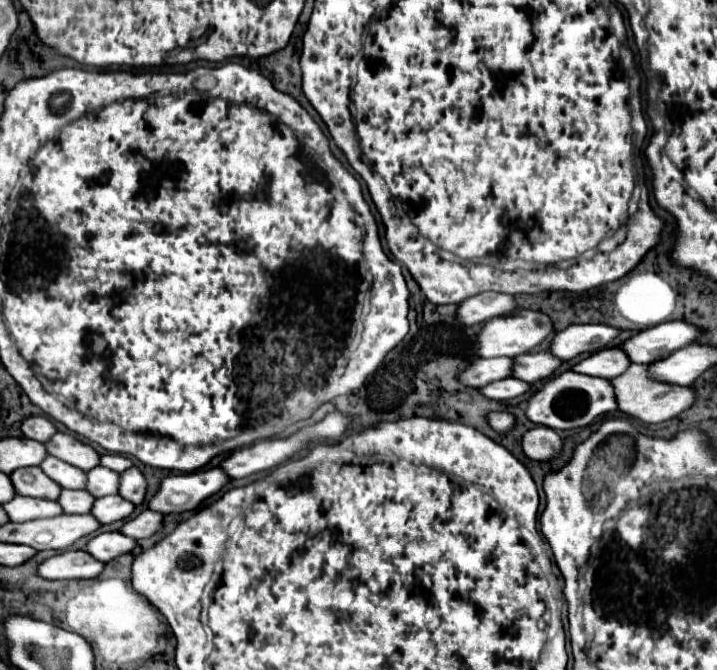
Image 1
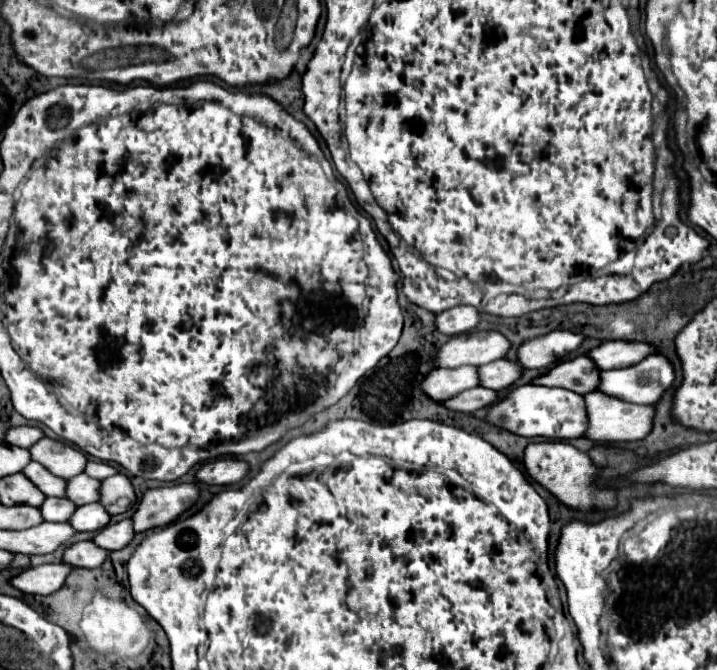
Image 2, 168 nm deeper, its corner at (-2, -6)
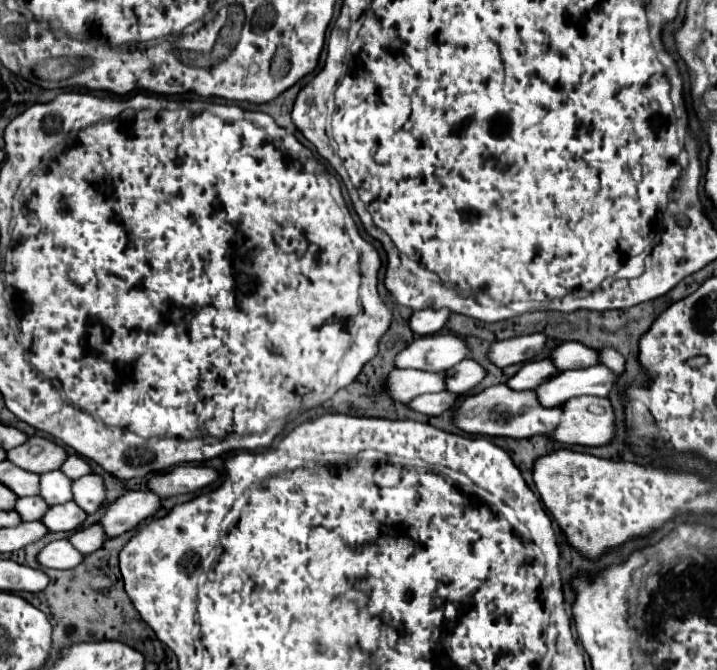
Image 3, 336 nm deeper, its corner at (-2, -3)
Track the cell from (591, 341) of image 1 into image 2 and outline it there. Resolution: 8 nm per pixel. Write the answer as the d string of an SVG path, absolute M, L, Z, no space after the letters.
M555 330L545 336L537 336L523 342L517 348L517 362L523 368L549 368L557 360L561 360L563 354L579 348L581 342L583 336L565 330Z

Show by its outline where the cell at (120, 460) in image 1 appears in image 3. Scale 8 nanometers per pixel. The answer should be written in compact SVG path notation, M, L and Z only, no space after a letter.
M71 455L71 457L67 457L67 461L63 463L61 471L63 471L69 479L77 479L77 477L89 475L93 469L91 469L91 465L89 465L83 457L79 457L79 455Z

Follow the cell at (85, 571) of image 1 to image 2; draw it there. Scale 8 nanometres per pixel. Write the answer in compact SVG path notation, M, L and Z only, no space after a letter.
M43 564L43 566L37 566L37 568L25 568L21 570L17 576L13 576L9 580L9 584L17 590L21 590L23 594L41 594L41 596L47 596L47 594L53 594L57 592L67 574L69 574L71 566L69 564Z

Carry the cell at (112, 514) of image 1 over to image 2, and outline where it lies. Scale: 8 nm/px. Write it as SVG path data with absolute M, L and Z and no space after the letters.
M93 502L93 504L79 506L73 512L73 516L69 518L69 524L71 524L71 528L93 528L93 530L101 530L101 528L107 526L109 518L111 516L105 510L101 510L97 502Z

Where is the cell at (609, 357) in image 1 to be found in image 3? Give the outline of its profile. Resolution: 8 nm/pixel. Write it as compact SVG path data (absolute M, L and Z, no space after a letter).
M541 359L541 361L531 361L531 363L525 363L517 375L513 375L507 385L511 389L537 389L537 385L541 385L541 381L549 379L549 377L555 377L557 369L553 369L553 361L549 359Z

